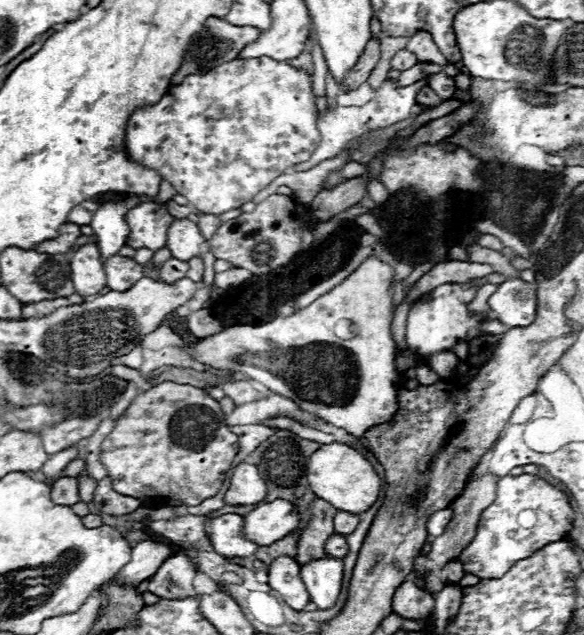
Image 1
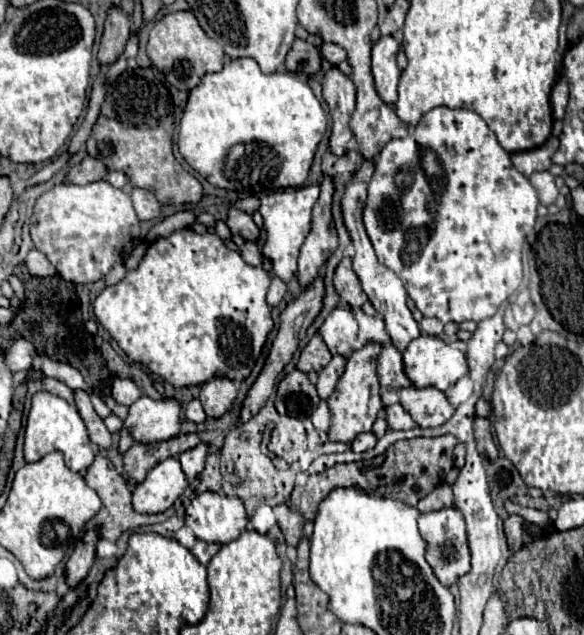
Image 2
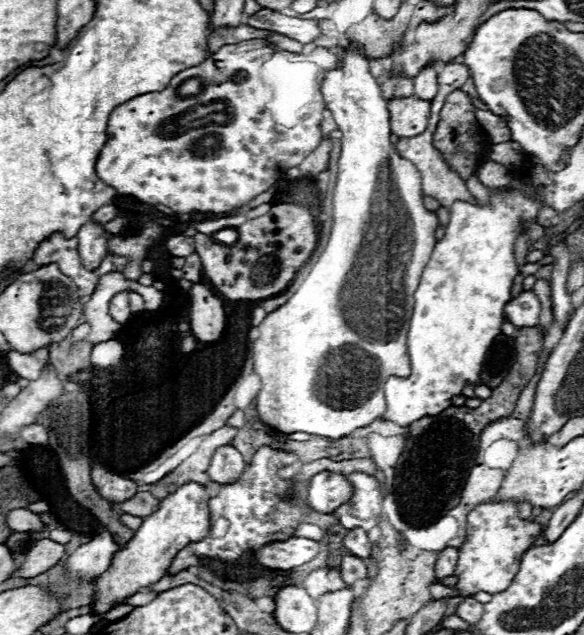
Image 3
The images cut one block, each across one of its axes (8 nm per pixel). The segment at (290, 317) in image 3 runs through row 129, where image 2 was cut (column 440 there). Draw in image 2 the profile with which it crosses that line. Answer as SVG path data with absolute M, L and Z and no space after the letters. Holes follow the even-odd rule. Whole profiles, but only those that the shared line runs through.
M422 334L408 344L408 350L404 352L404 370L416 388L434 386L444 392L456 380L460 380L464 374L468 374L468 362L466 362L466 354L462 350L446 344L444 340L440 340L436 336Z

